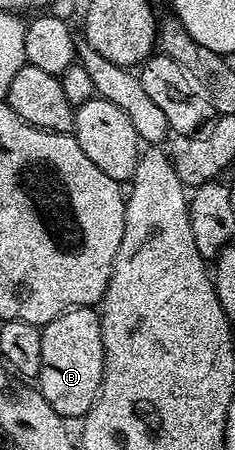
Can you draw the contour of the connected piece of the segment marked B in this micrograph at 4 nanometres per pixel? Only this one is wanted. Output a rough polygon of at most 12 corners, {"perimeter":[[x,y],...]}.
{"perimeter":[[98,309],[41,328],[36,387],[61,416],[84,417],[105,376]]}

